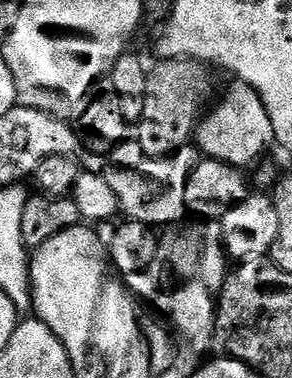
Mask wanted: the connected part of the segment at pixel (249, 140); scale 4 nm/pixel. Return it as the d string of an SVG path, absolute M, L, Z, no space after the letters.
M232 81L225 98L202 119L195 133L196 147L212 160L225 161L240 168L247 168L270 145L276 143L274 126L267 114L261 95L241 81Z

